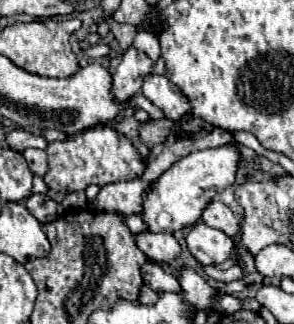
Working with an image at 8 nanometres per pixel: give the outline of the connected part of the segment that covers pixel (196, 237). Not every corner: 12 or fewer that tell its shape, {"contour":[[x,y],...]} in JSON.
{"contour":[[203,222],[185,236],[203,266],[217,266],[233,254],[235,242]]}

